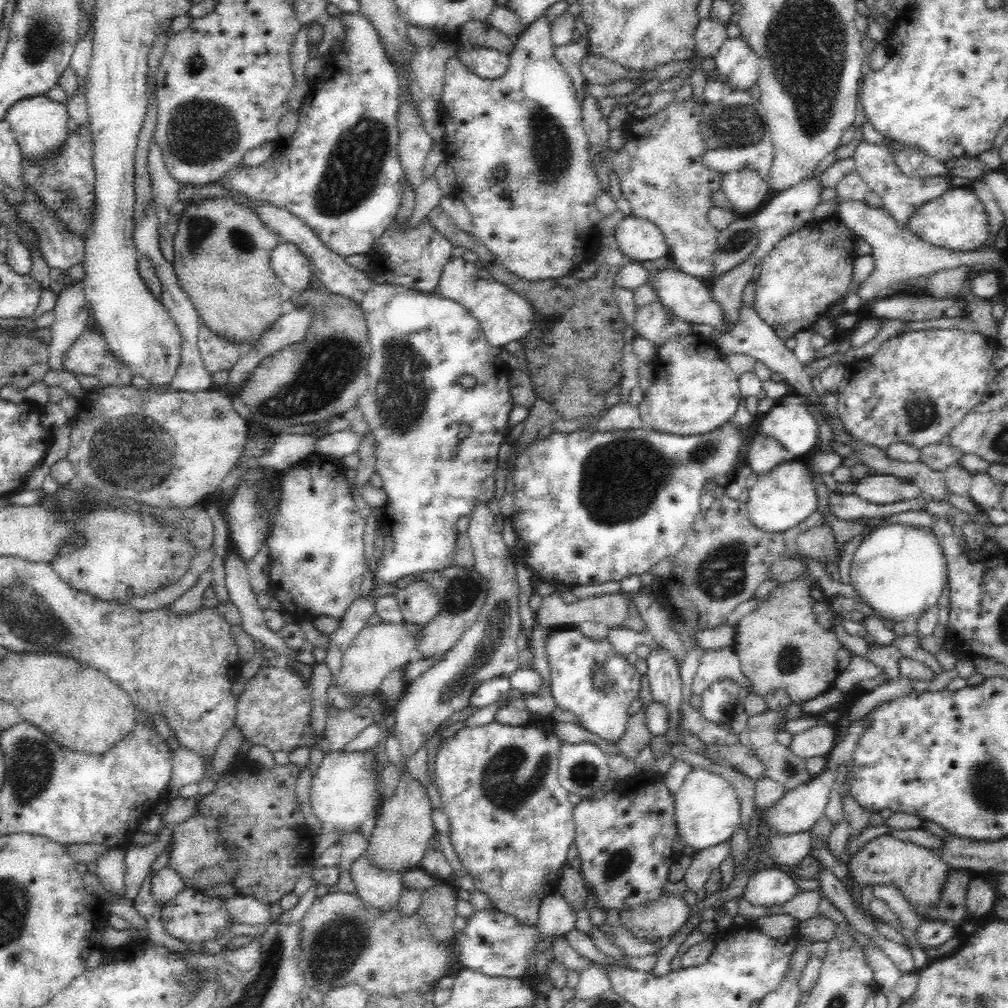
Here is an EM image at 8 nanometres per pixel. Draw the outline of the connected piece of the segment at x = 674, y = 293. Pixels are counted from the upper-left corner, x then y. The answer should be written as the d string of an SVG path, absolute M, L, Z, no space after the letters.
M664 268L659 272L648 272L648 280L652 283L656 293L658 293L658 301L666 305L675 316L689 323L713 325L714 328L721 331L727 330L728 317L724 315L724 307L720 307L712 297L711 287L706 282L692 275L680 272L680 270L672 268Z

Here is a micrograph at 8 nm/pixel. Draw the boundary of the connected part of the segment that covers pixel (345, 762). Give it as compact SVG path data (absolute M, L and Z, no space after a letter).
M366 750L326 753L312 777L309 793L312 811L318 820L332 824L332 827L340 832L356 832L371 814L377 814L382 800L381 793L377 789L376 764L372 753Z

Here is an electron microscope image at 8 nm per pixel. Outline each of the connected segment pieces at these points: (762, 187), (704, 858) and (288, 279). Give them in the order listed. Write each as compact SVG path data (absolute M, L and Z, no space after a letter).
M751 170L728 172L721 180L720 188L733 206L738 217L757 211L768 198L770 186L764 177Z
M729 839L727 842L722 842L717 846L700 850L692 856L692 864L686 870L683 880L688 886L688 890L694 893L693 898L701 896L705 883L711 876L712 871L718 869L730 853L731 842Z
M280 241L272 249L271 267L285 292L301 291L309 286L311 264L298 245Z

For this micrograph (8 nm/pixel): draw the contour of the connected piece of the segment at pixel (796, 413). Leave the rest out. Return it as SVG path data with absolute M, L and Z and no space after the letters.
M785 395L760 422L758 433L779 440L790 461L799 459L819 442L818 424L808 412L807 404L801 395Z

